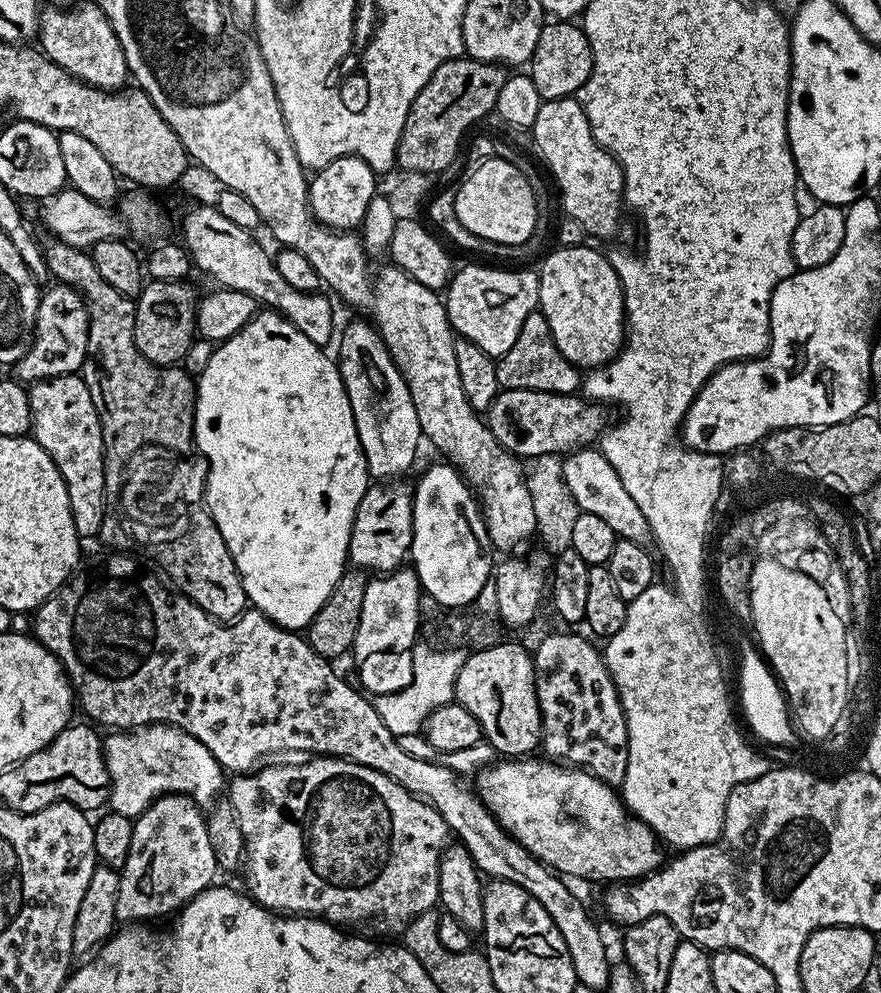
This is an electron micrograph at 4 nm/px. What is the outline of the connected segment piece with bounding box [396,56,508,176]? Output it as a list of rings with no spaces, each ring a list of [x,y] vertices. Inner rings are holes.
[[[469,56],[448,59],[438,66],[411,103],[396,151],[397,167],[431,176],[448,169],[458,154],[464,132],[495,111],[498,93],[507,77],[505,65],[484,63]]]

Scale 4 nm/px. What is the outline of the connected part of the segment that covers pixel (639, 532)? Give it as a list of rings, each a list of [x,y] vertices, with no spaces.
[[[581,448],[565,455],[563,461],[562,474],[566,478],[566,486],[570,494],[574,494],[574,502],[581,512],[592,513],[605,519],[614,530],[617,539],[643,545],[652,540],[652,531],[646,516],[638,509],[637,502],[627,493],[622,480],[599,449]]]

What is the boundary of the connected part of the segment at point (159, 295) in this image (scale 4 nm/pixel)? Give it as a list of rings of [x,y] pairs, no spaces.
[[[184,280],[145,283],[139,296],[135,297],[134,346],[150,362],[176,366],[183,361],[186,350],[192,345],[196,331],[196,305],[198,292]]]

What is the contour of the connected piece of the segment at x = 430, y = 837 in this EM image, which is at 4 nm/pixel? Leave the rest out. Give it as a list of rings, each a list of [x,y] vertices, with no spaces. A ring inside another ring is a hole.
[[[316,756],[315,758],[308,758],[305,764],[272,764],[267,766],[261,766],[254,772],[246,772],[243,774],[236,774],[231,777],[230,783],[226,788],[226,800],[227,803],[232,805],[234,814],[238,818],[238,826],[242,830],[244,835],[244,859],[246,861],[246,872],[248,868],[248,888],[246,888],[247,895],[251,896],[257,904],[267,908],[269,910],[275,910],[280,914],[303,914],[313,918],[323,918],[328,924],[334,924],[341,930],[347,930],[349,933],[357,936],[367,936],[369,938],[396,938],[403,933],[404,929],[408,927],[408,923],[414,919],[418,914],[423,912],[433,911],[437,907],[439,901],[439,866],[440,859],[444,855],[446,849],[450,844],[450,833],[446,822],[443,818],[432,809],[428,804],[425,804],[419,796],[412,795],[411,792],[407,792],[402,786],[398,786],[398,782],[394,782],[390,778],[386,778],[386,774],[382,774],[378,770],[370,770],[366,766],[361,764],[355,764],[349,760],[340,760],[336,756]]]

